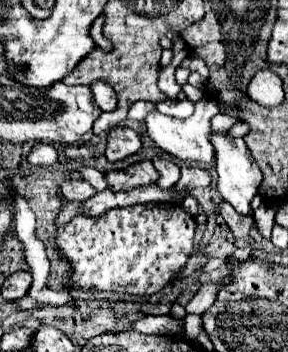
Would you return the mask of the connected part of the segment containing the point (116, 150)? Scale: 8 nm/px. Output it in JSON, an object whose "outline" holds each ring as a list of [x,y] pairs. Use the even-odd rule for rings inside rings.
{"outline":[[[113,127],[107,133],[107,147],[105,157],[109,161],[121,161],[141,149],[141,137],[129,127]]]}

